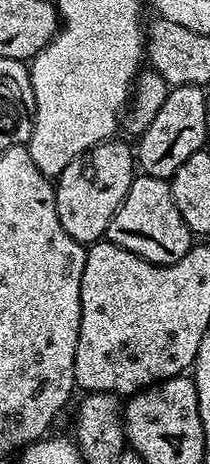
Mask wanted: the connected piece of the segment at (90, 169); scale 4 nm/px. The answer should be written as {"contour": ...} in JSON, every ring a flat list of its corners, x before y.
{"contour":[[117,140,100,141,86,153,79,154,56,178,59,223,63,223,63,231,67,231,71,239,82,243,102,240,115,211,119,211,119,203,123,203,131,187,135,176,135,153,130,146,128,149]]}

